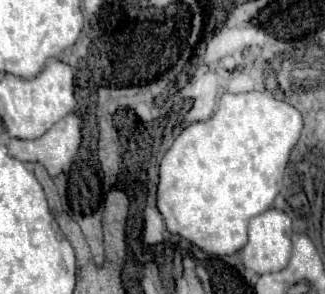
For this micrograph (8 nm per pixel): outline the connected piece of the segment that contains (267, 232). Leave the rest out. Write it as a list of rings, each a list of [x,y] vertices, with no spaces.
[[[277,208],[257,214],[249,222],[249,242],[241,250],[243,266],[257,272],[279,272],[291,256],[291,218]]]

